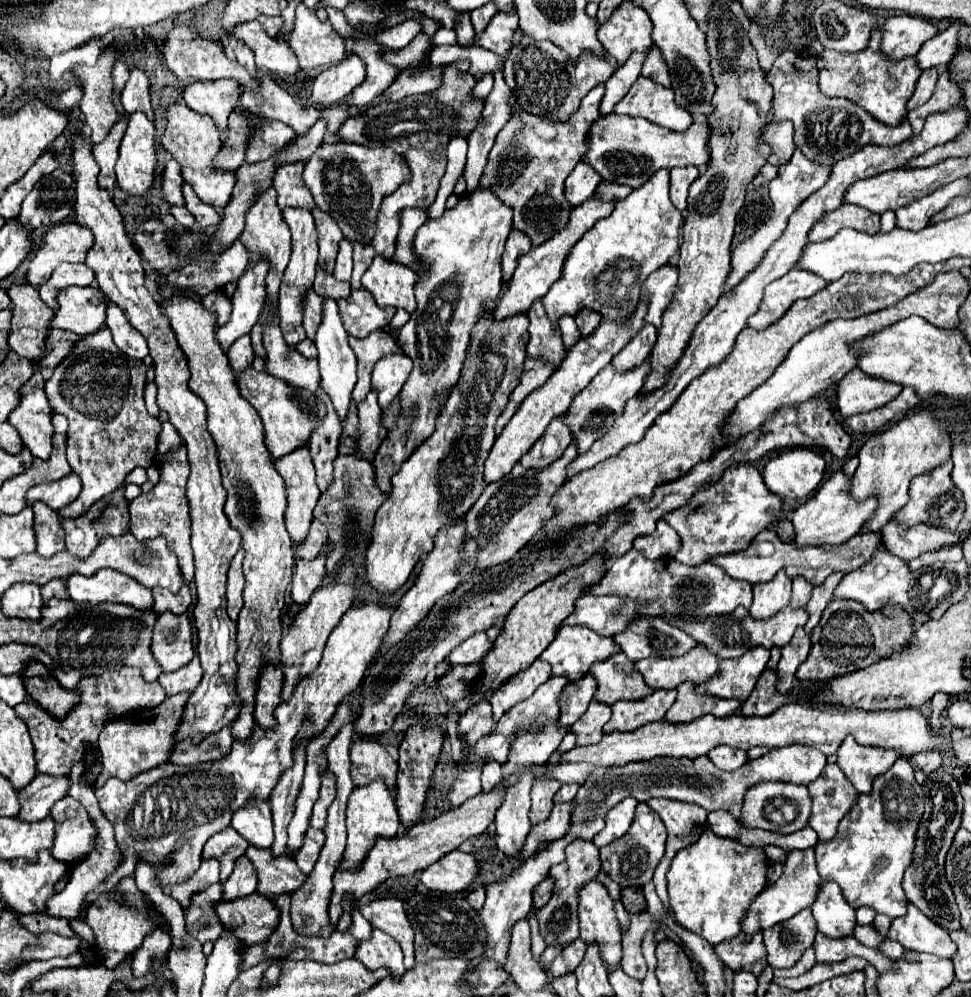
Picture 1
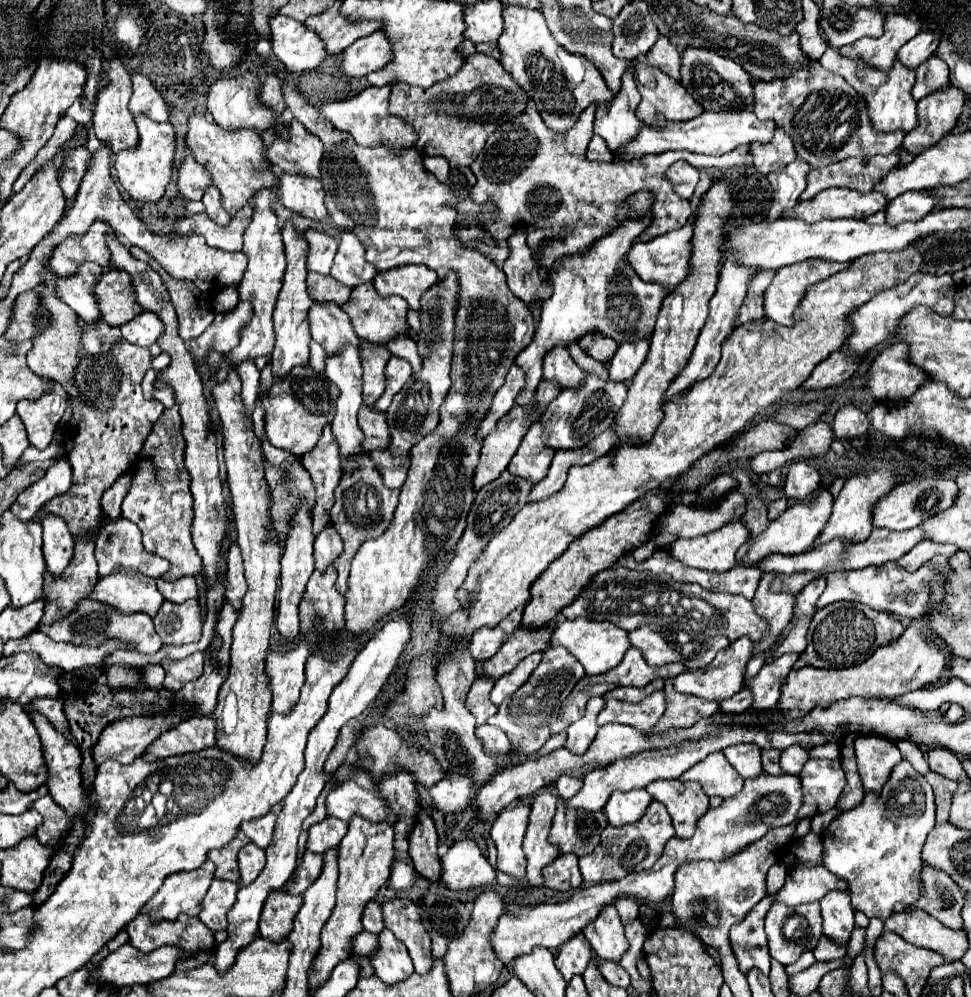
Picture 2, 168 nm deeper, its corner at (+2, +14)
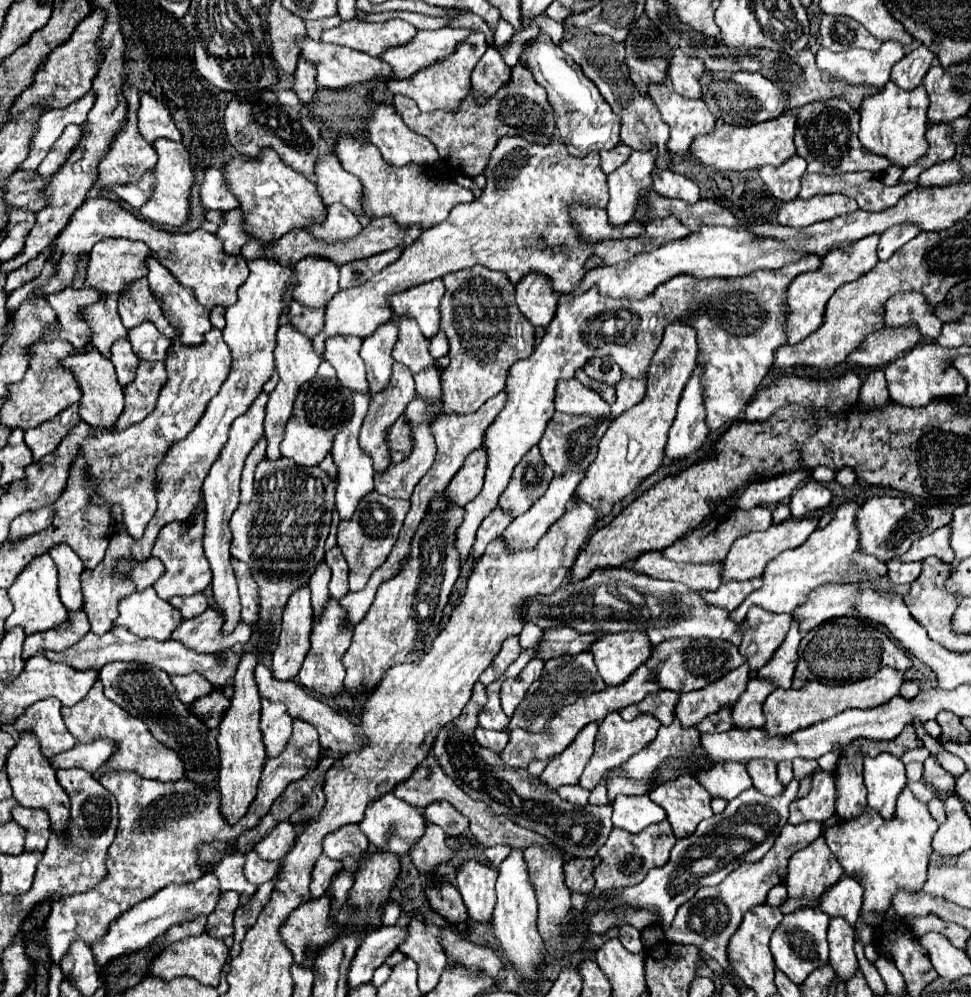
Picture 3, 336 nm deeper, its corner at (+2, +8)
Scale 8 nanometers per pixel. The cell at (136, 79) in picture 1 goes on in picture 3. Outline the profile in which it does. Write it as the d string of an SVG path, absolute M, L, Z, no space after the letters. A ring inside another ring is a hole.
M140 94L140 108L138 108L138 128L140 134L148 144L152 144L156 138L170 138L170 140L182 140L182 134L176 130L172 116L168 108L154 100L150 94Z

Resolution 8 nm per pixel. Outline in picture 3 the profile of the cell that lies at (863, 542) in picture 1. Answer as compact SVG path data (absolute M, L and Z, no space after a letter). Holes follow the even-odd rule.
M946 526L940 530L934 530L932 534L918 538L906 554L896 556L900 562L912 562L912 560L924 560L928 556L938 556L942 562L954 562L952 548L948 546L948 530Z

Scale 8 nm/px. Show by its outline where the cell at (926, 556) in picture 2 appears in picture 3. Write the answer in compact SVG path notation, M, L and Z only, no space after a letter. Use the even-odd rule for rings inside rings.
M888 562L888 576L894 584L912 584L922 570L922 562Z

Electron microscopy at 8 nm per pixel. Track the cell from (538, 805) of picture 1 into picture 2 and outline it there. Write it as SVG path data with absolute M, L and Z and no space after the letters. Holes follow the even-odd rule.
M540 792L532 804L530 824L524 838L524 854L528 860L528 880L534 888L542 888L542 868L552 864L560 850L548 840L556 812L556 798L550 792Z

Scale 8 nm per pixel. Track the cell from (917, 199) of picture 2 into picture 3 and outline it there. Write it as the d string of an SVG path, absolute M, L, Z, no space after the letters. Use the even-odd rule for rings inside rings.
M904 222L904 224L896 224L892 228L888 228L886 232L882 232L880 236L880 246L878 246L878 258L880 260L888 260L900 246L904 246L906 242L910 242L912 238L916 238L920 234L920 228L914 222Z

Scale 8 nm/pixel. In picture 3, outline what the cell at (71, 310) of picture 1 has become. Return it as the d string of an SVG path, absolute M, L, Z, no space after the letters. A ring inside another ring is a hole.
M140 278L126 286L126 290L118 298L118 314L122 318L124 328L128 330L142 322L152 322L164 336L176 338L176 330L168 326L168 320L164 318L160 304L156 302L156 298L152 298L146 278Z

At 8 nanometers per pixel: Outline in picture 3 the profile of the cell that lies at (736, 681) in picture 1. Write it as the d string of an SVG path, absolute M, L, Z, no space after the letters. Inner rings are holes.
M742 664L736 670L730 670L720 680L710 682L708 686L680 694L676 704L676 716L684 726L694 726L704 716L720 710L722 706L734 706L744 694L748 684L748 666Z

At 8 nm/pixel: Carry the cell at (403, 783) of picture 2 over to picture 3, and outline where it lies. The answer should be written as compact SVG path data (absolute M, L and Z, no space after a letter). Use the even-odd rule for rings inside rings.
M426 820L424 834L412 844L410 858L414 866L424 874L432 876L438 870L438 864L448 860L452 856L452 850L446 846L446 834L440 830L440 826Z

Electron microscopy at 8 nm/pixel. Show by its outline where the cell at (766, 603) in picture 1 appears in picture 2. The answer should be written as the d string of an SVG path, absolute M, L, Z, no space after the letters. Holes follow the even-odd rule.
M766 572L760 580L760 586L756 588L756 596L752 600L756 612L760 618L768 622L768 632L764 632L764 640L754 644L752 656L758 656L760 652L768 652L776 640L780 638L780 632L788 626L792 620L792 608L794 608L794 598L788 594L776 594L770 592L770 584L774 580L774 574Z

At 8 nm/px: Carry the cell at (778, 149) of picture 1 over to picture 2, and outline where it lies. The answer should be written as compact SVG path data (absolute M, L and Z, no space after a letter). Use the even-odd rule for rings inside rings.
M776 128L774 140L770 144L764 144L764 146L754 144L750 152L754 158L754 168L762 176L768 176L768 172L778 172L780 168L784 168L784 164L790 164L790 160L796 160L794 144L782 128Z

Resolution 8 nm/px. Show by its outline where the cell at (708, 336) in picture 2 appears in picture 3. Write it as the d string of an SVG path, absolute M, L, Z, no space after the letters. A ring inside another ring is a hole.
M696 366L688 384L682 390L678 404L678 414L668 432L666 458L682 460L692 456L706 440L706 408L704 408L704 386L702 386L704 366Z

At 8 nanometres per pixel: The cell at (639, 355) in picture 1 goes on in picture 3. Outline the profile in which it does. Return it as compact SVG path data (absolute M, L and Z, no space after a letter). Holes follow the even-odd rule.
M628 374L622 376L622 380L616 384L616 402L612 404L612 414L622 414L628 410L634 402L640 402L646 390L646 380L644 378L632 378Z

